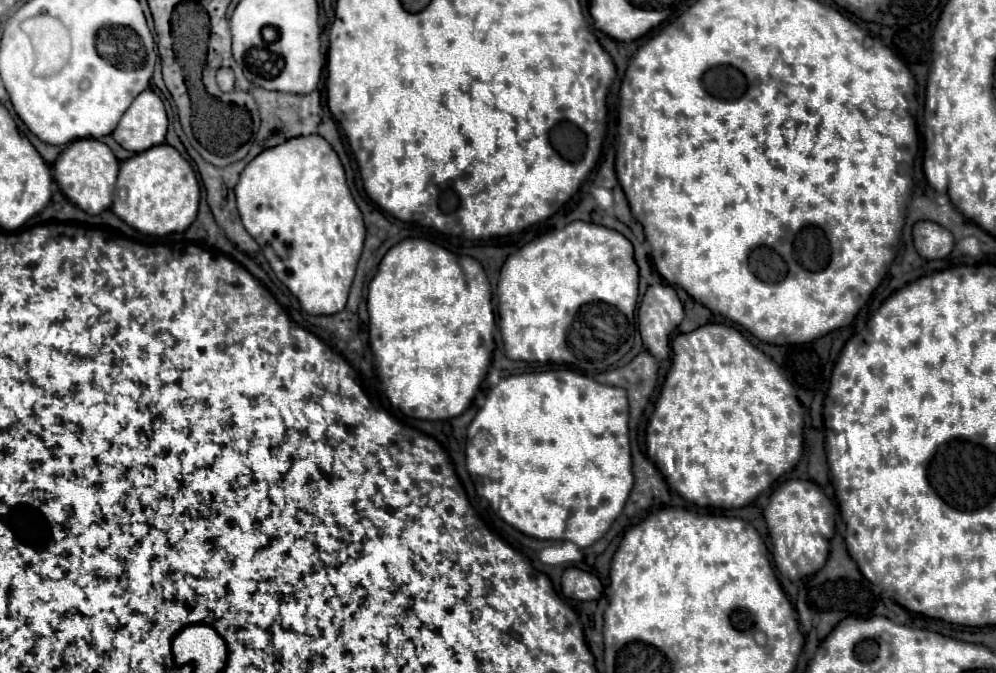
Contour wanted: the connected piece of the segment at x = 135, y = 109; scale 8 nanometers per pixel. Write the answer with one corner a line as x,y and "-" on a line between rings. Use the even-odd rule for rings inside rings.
144,90
124,112
112,138
130,152
144,152
164,142
166,128
168,116
164,102
152,90

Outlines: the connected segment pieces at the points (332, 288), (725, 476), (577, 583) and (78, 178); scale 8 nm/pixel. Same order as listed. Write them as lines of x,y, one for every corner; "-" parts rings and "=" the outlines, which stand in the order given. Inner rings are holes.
302,136
302,138
290,138
290,142
282,142
270,150
262,150
240,174
240,180
236,184
236,202
238,202
238,212
240,212
240,218
242,218
242,224
246,228
246,232
258,242
258,246
262,248
266,260
270,262
270,268
274,270
276,278
300,300
300,306
304,312
308,314
336,314
336,312
342,312
344,306
346,306
346,300
348,300
348,290
352,286
352,280
354,280
354,272
356,272
356,264
358,264
358,258
362,254
362,244
364,244
364,222
362,222
362,212
358,210
350,190
348,190
348,184
346,184
346,176
344,176
344,168
338,160
338,154
334,152
334,148
322,138
322,136
=
704,324
688,334
678,334
672,340
672,366
668,370
668,376
664,380
662,392
658,396
654,414
650,418
650,424
646,430
646,452
650,460
654,460
664,474
666,482
688,502
696,506
714,506
714,508
740,508
746,506
752,498
756,498
760,492
768,490
780,476
792,470
802,454
802,406
796,398
794,388
786,380
786,376
780,372
776,362
766,356
762,350
754,348
736,328
724,326
724,324
=
566,568
562,574
562,594
574,600
598,600
602,596
602,584
590,572
=
74,140
68,148
62,150
58,160
54,162
54,178
62,192
84,212
100,214
110,208
114,184
118,176
120,162
112,154
112,150
100,140

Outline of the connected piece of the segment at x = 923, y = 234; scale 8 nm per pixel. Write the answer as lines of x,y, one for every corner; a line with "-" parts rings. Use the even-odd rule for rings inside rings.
928,220
916,222
912,228
912,236
914,236
914,248
926,260
946,258
954,246
952,234
940,224

